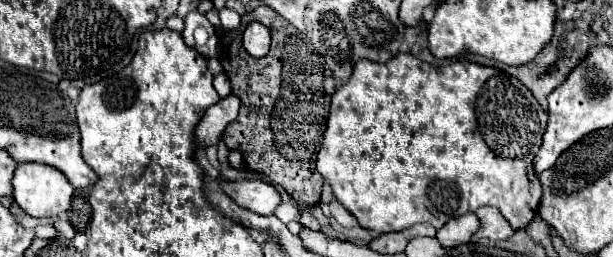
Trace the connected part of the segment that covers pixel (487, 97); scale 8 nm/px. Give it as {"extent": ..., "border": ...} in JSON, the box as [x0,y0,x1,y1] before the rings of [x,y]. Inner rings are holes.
{"extent":[316,52,548,234],"border":[[[400,52],[394,58],[390,58],[388,64],[360,60],[354,66],[354,72],[352,72],[350,80],[334,92],[334,96],[330,100],[330,114],[328,114],[326,132],[324,132],[320,152],[318,152],[316,166],[318,166],[318,172],[324,176],[324,180],[332,186],[332,192],[334,192],[336,200],[358,220],[358,224],[362,228],[374,230],[378,234],[406,230],[406,228],[410,228],[418,222],[430,222],[438,230],[450,220],[450,216],[458,218],[458,216],[464,216],[468,212],[476,212],[480,206],[498,208],[502,212],[502,216],[510,222],[512,230],[522,230],[534,220],[534,216],[538,212],[540,196],[542,196],[540,180],[534,172],[532,160],[542,146],[546,120],[548,120],[548,116],[542,110],[542,106],[538,104],[538,100],[532,96],[532,92],[518,78],[514,78],[514,76],[510,76],[510,74],[498,70],[498,68],[480,66],[480,64],[474,64],[474,62],[468,62],[468,60],[460,60],[460,62],[448,64],[444,68],[434,68],[434,66],[414,58],[412,54],[402,54]]]}

